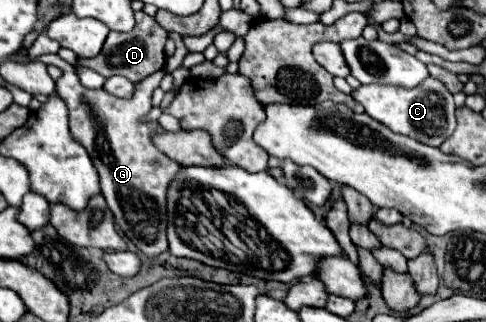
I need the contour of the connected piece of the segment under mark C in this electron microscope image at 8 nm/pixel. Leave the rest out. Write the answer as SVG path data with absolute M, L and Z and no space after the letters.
M435 76L425 78L425 82L421 82L421 86L415 86L413 90L405 90L403 86L359 86L351 92L351 96L363 104L365 112L371 118L379 120L393 132L411 136L427 146L441 146L441 142L455 130L453 94Z

